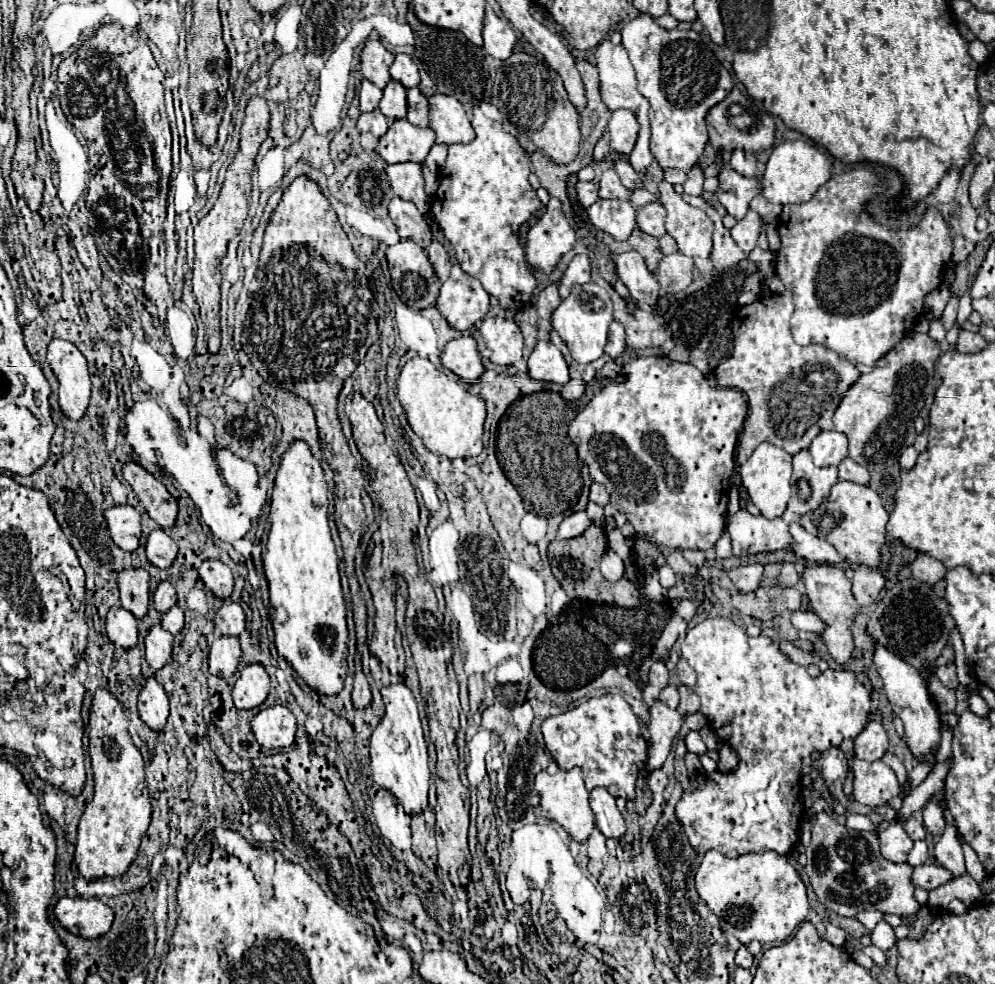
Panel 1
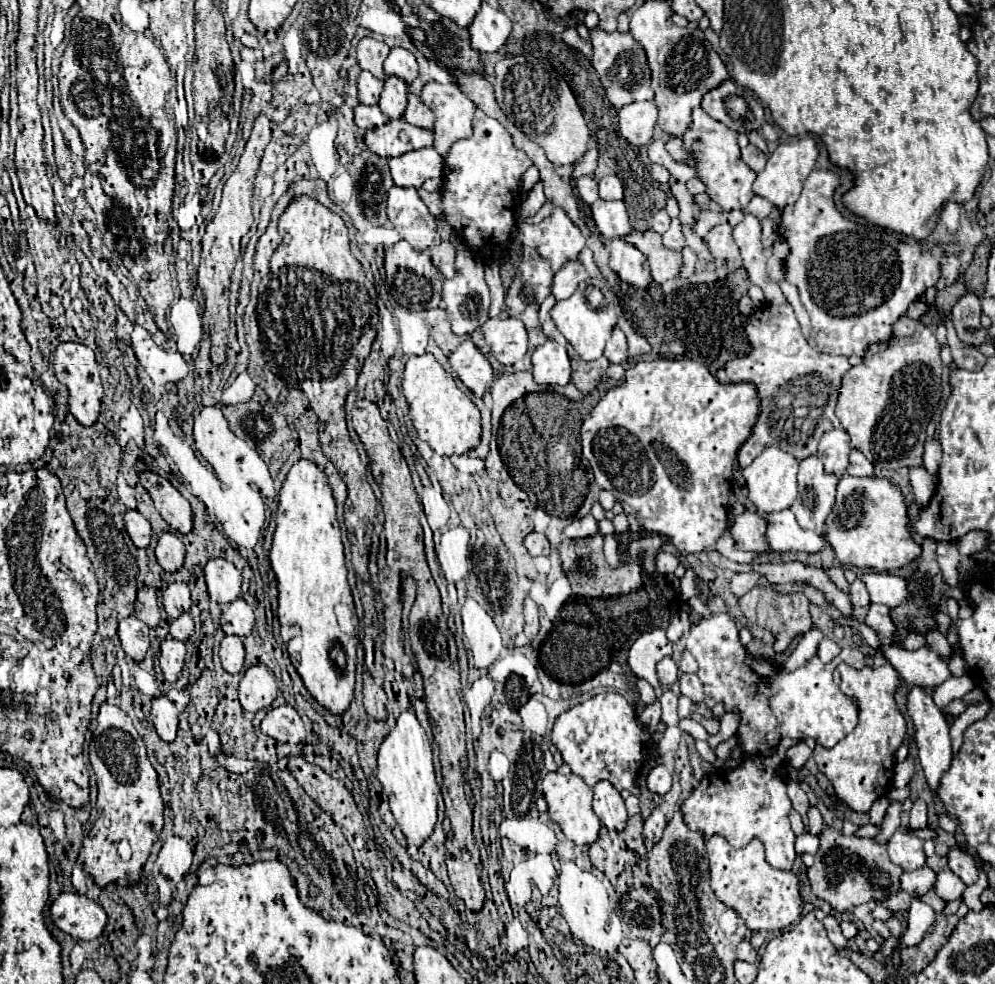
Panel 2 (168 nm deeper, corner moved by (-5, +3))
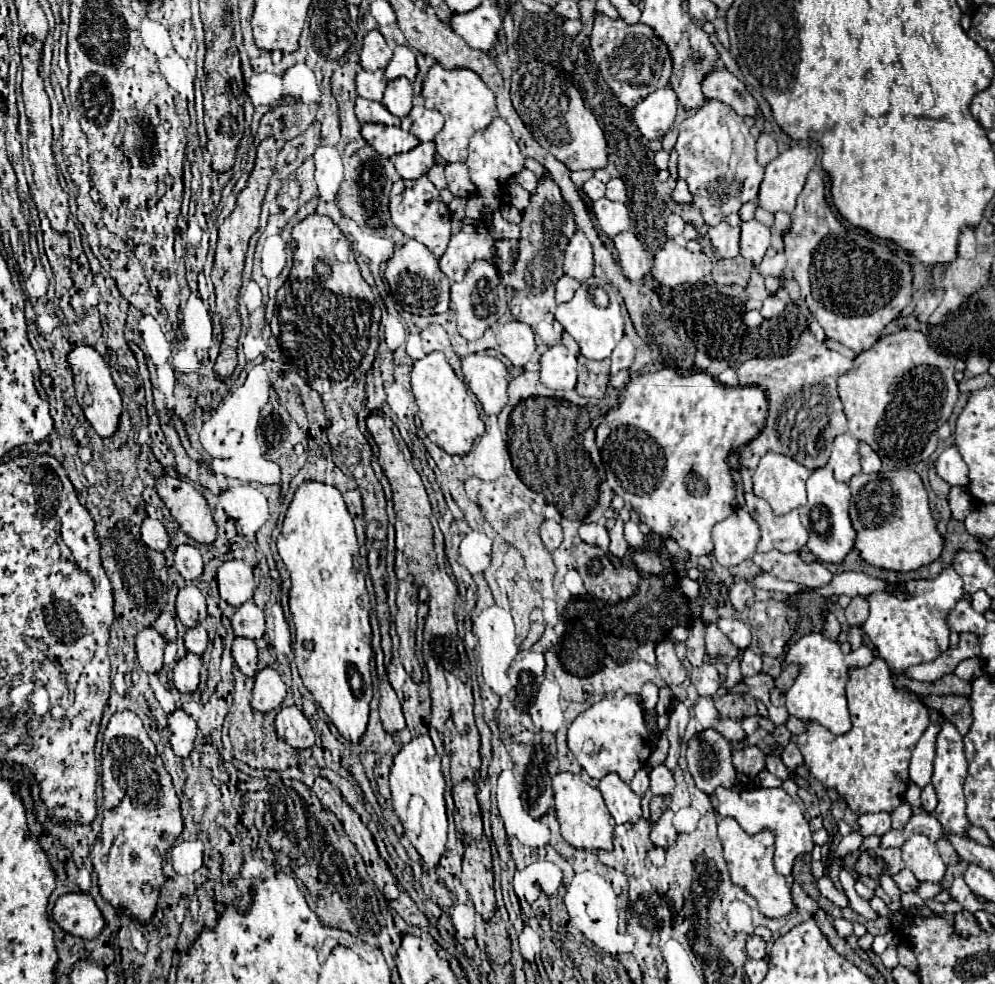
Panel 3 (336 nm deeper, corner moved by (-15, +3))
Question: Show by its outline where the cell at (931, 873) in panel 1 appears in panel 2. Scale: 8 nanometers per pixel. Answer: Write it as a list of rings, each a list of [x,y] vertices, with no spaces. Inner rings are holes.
[[[927,866],[913,870],[913,872],[903,872],[901,876],[901,888],[909,894],[923,896],[929,890],[933,890],[933,884],[935,884],[935,872]]]

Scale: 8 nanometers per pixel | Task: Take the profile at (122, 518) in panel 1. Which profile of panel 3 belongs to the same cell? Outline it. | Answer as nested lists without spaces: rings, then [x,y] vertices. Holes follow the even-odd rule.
[[[145,518],[143,524],[141,524],[141,536],[143,536],[143,542],[151,550],[163,552],[169,546],[169,536],[167,536],[167,532],[165,532],[165,528],[163,528],[163,524],[159,520]]]

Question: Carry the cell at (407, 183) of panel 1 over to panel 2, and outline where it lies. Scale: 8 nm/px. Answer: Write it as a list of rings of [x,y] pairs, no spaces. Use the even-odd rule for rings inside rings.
[[[431,146],[389,158],[389,170],[395,186],[421,188],[427,178],[441,178],[443,166],[443,158]]]

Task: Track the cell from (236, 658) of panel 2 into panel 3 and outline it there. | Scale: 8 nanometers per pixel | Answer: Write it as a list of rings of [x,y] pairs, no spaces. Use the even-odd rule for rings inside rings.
[[[235,638],[235,642],[233,642],[233,658],[235,658],[239,670],[245,676],[255,676],[257,648],[255,648],[253,640],[249,640],[249,638]]]

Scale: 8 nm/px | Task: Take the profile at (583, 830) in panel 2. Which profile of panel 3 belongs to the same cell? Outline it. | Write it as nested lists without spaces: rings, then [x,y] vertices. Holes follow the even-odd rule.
[[[559,772],[553,778],[553,790],[555,790],[555,808],[557,808],[557,820],[561,824],[561,836],[575,848],[603,848],[613,850],[611,844],[611,816],[603,802],[603,796],[597,788],[589,786],[581,776],[571,772]]]

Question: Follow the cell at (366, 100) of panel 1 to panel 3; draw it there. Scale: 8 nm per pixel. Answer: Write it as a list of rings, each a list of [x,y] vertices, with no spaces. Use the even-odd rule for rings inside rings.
[[[361,70],[355,78],[355,84],[357,84],[357,94],[361,98],[369,98],[369,100],[381,100],[383,98],[383,92],[387,88],[387,78],[385,78],[385,72],[383,70],[375,70],[375,72],[369,72],[369,70]]]

